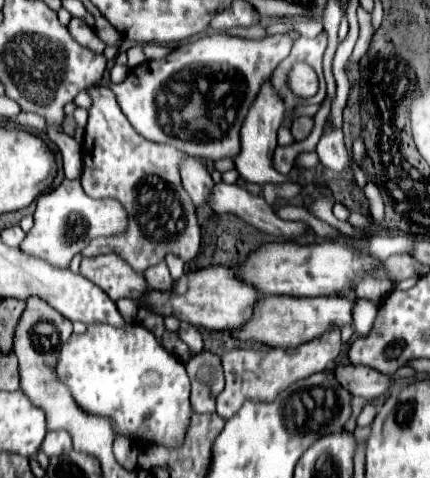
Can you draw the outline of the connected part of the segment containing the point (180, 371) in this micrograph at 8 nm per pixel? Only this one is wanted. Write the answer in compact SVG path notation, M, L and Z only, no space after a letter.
M99 324L89 326L81 336L71 334L67 344L61 346L55 370L57 380L71 390L77 406L87 414L109 418L117 436L133 438L143 444L165 444L169 448L173 444L181 444L181 436L185 436L185 428L189 428L189 416L193 416L185 364L169 354L147 328L137 324L127 324L125 328Z

